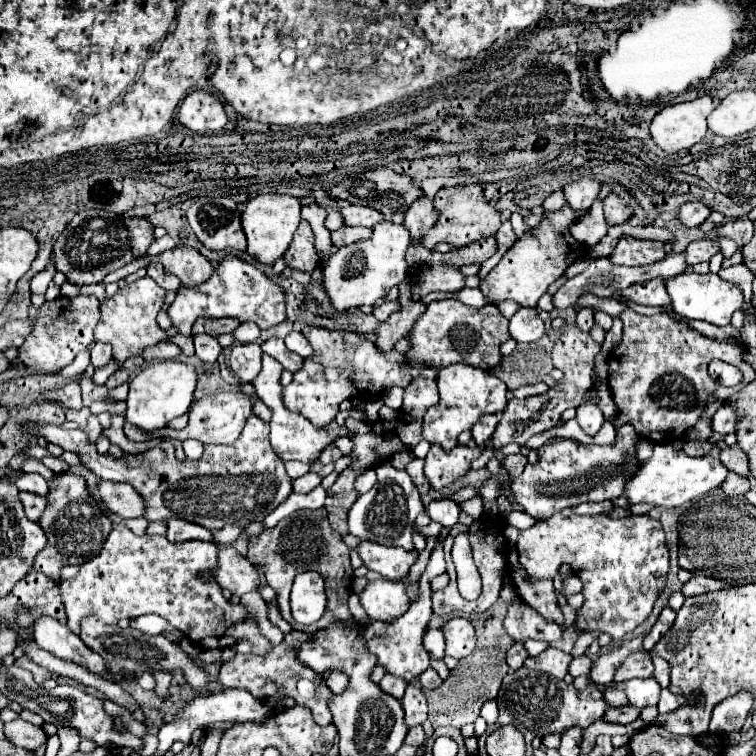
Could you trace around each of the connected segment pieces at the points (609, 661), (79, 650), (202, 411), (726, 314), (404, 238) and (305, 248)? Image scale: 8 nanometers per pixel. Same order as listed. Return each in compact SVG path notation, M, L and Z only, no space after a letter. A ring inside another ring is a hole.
M642 636L632 638L632 640L626 640L626 642L622 642L618 648L614 646L614 648L608 650L608 652L602 652L602 654L596 658L596 662L592 664L590 680L596 682L596 684L608 684L608 682L612 682L614 672L616 672L616 668L622 664L622 660L624 660L628 654L636 652L636 650L642 650Z
M50 616L36 618L32 626L32 634L36 644L42 650L48 650L58 658L82 664L84 668L90 668L92 672L98 672L98 674L108 672L108 664L102 662L98 654L90 652L90 648L84 646L80 636L76 636L66 624L58 622L56 618L50 618Z
M220 392L220 394L214 394L214 396L202 396L202 398L200 398L198 402L194 402L192 408L190 408L188 426L186 426L184 430L176 430L178 434L176 434L176 432L171 434L170 427L157 430L154 433L141 431L126 419L125 404L125 402L95 402L90 406L89 410L95 415L107 411L110 414L122 416L124 418L124 433L130 440L135 442L144 442L157 437L169 437L182 442L186 440L186 438L194 438L194 440L200 440L202 444L226 444L226 442L234 442L234 438L238 438L238 434L242 432L242 426L246 424L248 416L252 414L252 408L254 408L252 398L250 398L248 394L244 394L244 392Z
M684 272L676 278L670 278L666 282L666 286L668 286L668 294L672 298L672 310L676 314L694 318L694 320L704 320L704 322L710 322L716 326L728 326L732 314L736 310L740 310L744 304L742 290L736 284L722 280L718 274L712 274L712 272L708 272L708 274Z
M384 220L372 228L372 236L368 240L360 240L356 244L338 248L330 256L328 266L322 270L324 288L334 308L348 310L358 308L362 304L374 306L380 298L384 298L392 286L398 286L406 278L408 264L404 254L408 246L410 246L410 232L406 230L406 226Z
M306 220L300 222L284 258L288 266L300 268L300 270L314 270L320 264L320 256L316 254L316 248L314 248L314 234Z

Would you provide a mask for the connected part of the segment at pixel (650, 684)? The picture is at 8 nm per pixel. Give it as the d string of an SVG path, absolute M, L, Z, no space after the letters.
M636 678L636 680L626 680L622 684L616 684L620 690L628 694L628 702L632 706L656 706L660 698L660 684L654 678Z

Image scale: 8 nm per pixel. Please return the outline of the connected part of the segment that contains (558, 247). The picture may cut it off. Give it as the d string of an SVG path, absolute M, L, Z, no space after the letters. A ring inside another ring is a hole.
M564 204L556 212L544 210L542 222L538 226L530 228L528 232L524 232L514 242L514 246L502 256L502 260L490 270L490 274L480 282L480 290L484 292L484 296L492 302L510 298L510 300L518 302L520 306L534 308L538 304L538 300L544 296L546 288L550 284L554 284L572 262L588 256L588 246L580 244L568 232L570 226L576 224L586 214L588 214L588 210L574 210L568 204Z

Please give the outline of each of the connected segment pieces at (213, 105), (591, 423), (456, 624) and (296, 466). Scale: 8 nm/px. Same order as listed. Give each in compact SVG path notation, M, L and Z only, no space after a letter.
M194 90L184 98L178 110L178 120L196 134L208 134L222 130L228 122L228 116L218 96L206 90Z
M582 402L578 408L576 408L576 420L580 424L580 428L586 432L586 434L596 434L604 422L604 416L602 416L602 410L592 404L592 402Z
M454 616L442 624L442 632L446 636L446 654L460 660L466 658L476 646L476 632L468 618Z
M286 462L286 470L288 470L288 476L292 480L296 480L296 478L304 476L310 470L310 466L308 464L302 464L302 462Z

